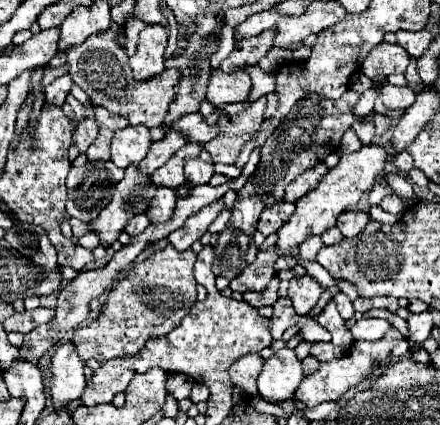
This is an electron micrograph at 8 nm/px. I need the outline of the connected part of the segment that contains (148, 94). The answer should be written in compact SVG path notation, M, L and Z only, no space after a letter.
M112 24L110 30L90 36L82 46L76 46L74 50L70 50L70 54L66 54L74 84L78 84L96 106L104 106L110 112L124 116L130 122L130 126L134 124L144 124L148 128L162 126L168 106L176 98L174 86L180 82L182 74L178 70L166 70L158 78L152 78L150 82L134 82L126 50L114 42L120 36L120 30L122 28L118 24Z

